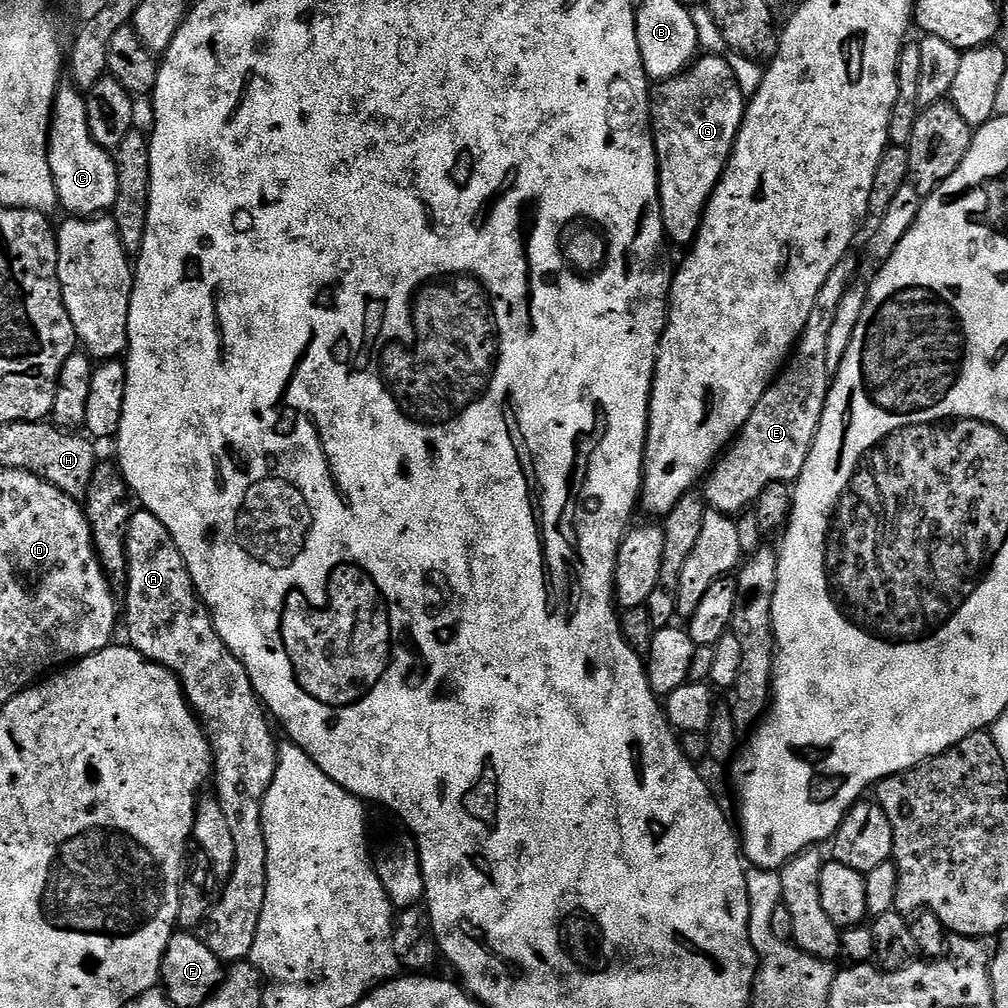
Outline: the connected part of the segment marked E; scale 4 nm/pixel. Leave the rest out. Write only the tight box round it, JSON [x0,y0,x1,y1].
[702,254,857,518]

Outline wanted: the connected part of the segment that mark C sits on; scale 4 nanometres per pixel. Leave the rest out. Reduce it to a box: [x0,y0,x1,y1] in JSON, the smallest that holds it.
[48,83,118,218]

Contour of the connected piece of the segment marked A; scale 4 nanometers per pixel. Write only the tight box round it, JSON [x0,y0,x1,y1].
[122,510,278,962]

